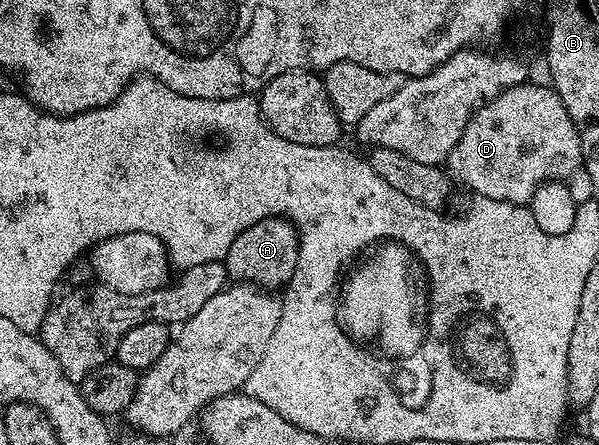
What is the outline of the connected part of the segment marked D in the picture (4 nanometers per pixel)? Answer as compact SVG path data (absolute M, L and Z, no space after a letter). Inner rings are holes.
M526 82L524 84L516 84L514 88L507 89L503 94L499 94L494 100L488 100L483 107L477 109L477 113L472 116L467 122L467 126L463 130L463 138L459 138L459 142L455 142L455 150L451 150L449 159L447 161L447 172L454 181L462 180L467 187L470 188L470 193L486 196L492 200L499 202L507 202L508 204L519 204L522 206L528 205L532 200L535 190L540 184L544 184L550 180L564 181L565 176L569 176L573 171L582 167L581 163L581 139L577 133L577 126L571 114L567 112L567 106L563 106L563 102L559 98L559 94L554 92L552 87L541 84L533 84L534 82Z

